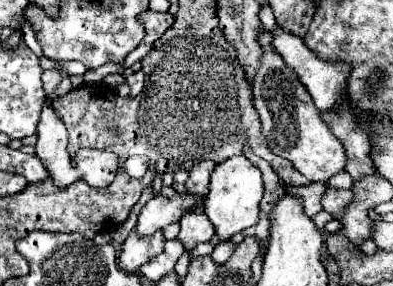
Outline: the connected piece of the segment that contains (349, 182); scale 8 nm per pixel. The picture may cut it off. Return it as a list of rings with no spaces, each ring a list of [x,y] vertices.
[[[342,171],[342,173],[334,175],[334,177],[328,181],[328,185],[336,189],[349,190],[354,185],[354,182],[346,171]]]

